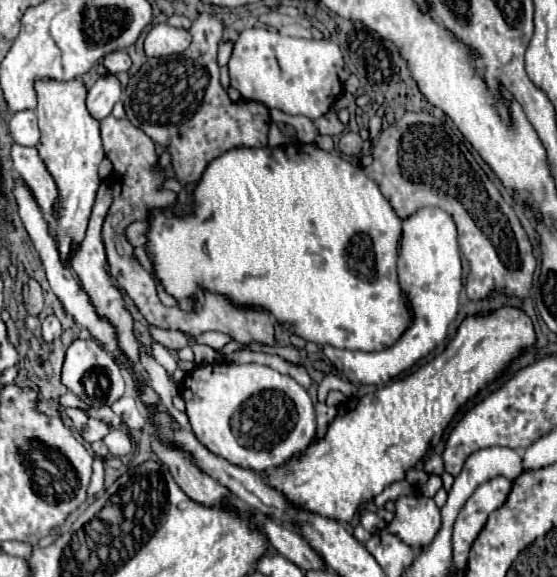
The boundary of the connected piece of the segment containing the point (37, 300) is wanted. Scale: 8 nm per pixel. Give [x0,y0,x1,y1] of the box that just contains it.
[24,280,44,316]

